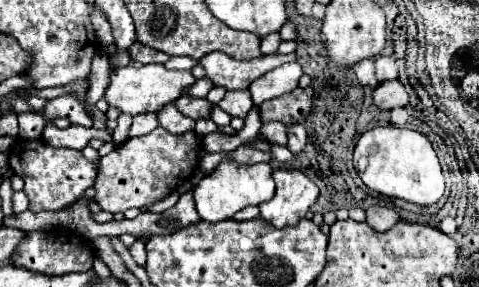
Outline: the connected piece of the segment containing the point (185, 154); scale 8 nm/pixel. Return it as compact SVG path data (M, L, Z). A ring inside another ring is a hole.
M156 128L146 136L128 138L120 148L100 158L98 176L94 182L96 190L94 200L100 204L104 212L110 214L126 212L128 208L150 206L166 198L170 192L178 190L178 182L182 186L194 176L200 152L202 152L202 142L192 130L178 136L166 132L164 128Z

